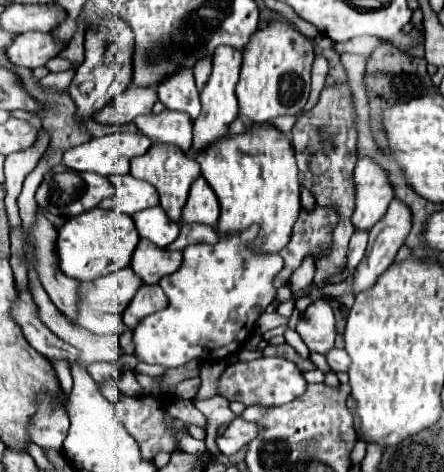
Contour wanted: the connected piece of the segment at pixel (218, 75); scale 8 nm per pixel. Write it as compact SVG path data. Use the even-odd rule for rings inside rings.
M220 45L220 49L216 49L216 53L214 53L212 65L214 65L212 75L210 75L206 87L200 91L202 111L200 111L198 119L194 121L194 143L192 143L194 153L202 153L214 141L228 137L230 135L230 123L238 117L238 101L236 101L234 89L236 89L238 75L240 75L242 51L232 49L228 45Z

